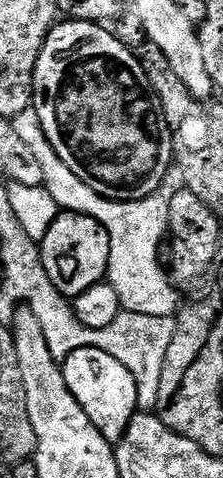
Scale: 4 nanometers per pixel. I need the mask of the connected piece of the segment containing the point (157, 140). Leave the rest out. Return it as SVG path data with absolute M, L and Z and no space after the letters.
M61 20L54 25L53 29L49 31L49 35L45 37L43 48L39 52L39 60L35 64L35 76L33 77L33 105L31 107L32 113L37 113L37 122L41 125L41 130L45 133L45 138L49 141L51 149L57 153L57 162L60 165L66 166L71 172L75 172L75 176L79 176L79 180L83 180L83 184L87 184L87 188L91 188L99 196L110 198L113 202L134 202L135 200L143 200L149 198L152 194L158 193L162 188L161 185L165 182L165 177L169 174L169 166L174 165L173 161L173 133L167 124L167 116L163 116L163 104L159 104L159 96L155 96L155 88L151 88L151 80L147 80L147 72L143 72L143 64L139 64L136 53L132 49L124 46L115 36L112 29L106 28L104 25L96 22L74 22L72 20Z

